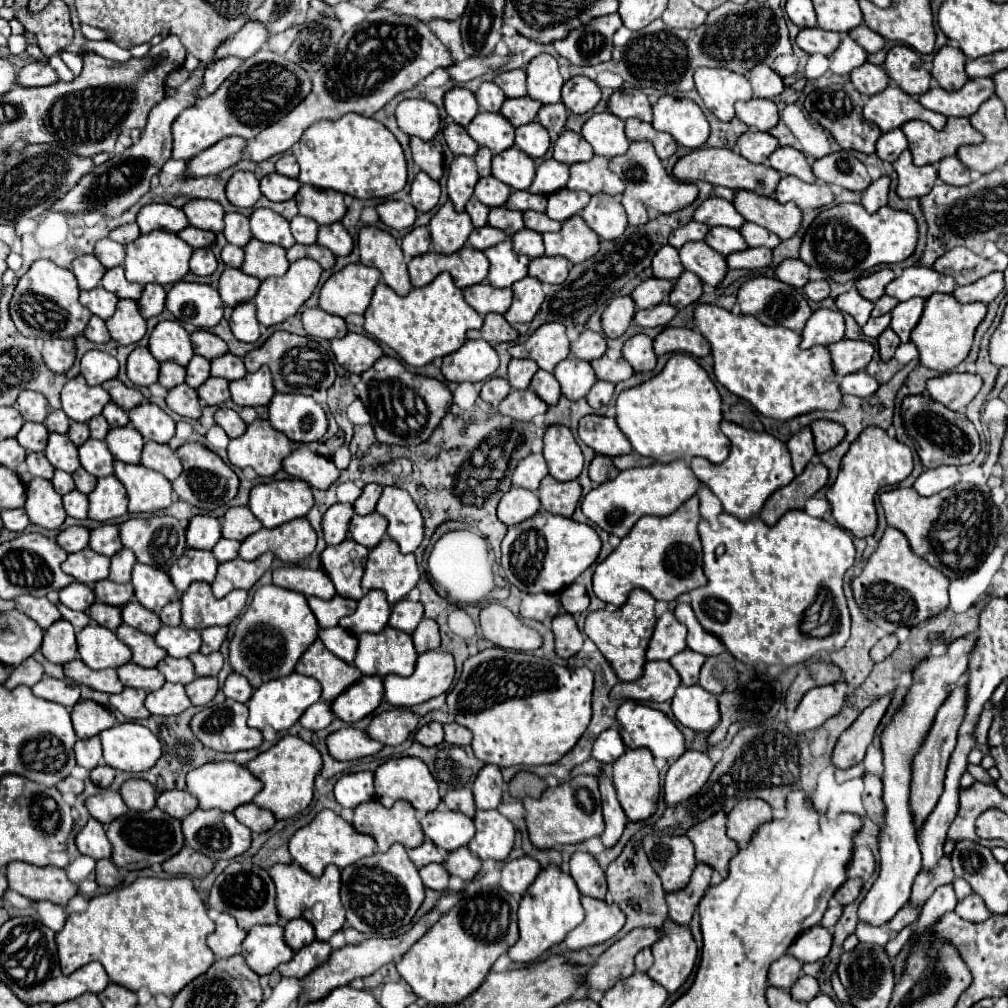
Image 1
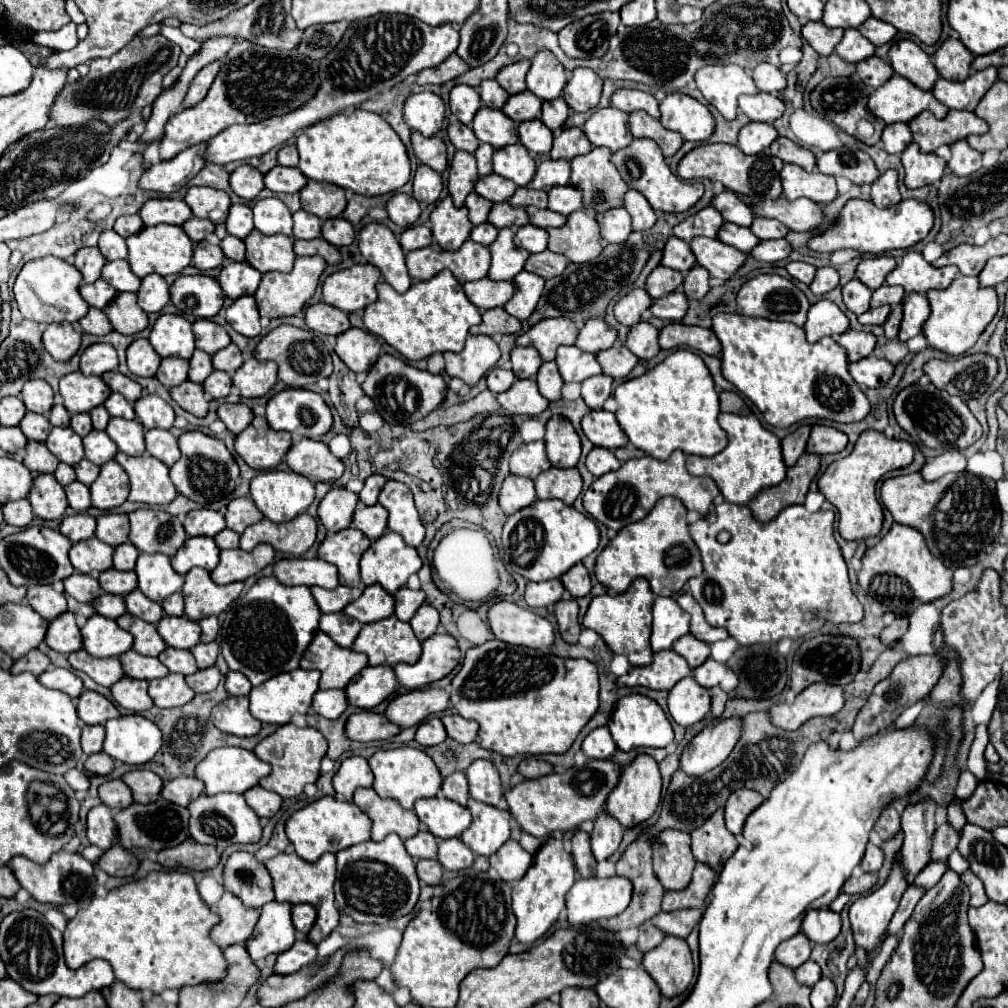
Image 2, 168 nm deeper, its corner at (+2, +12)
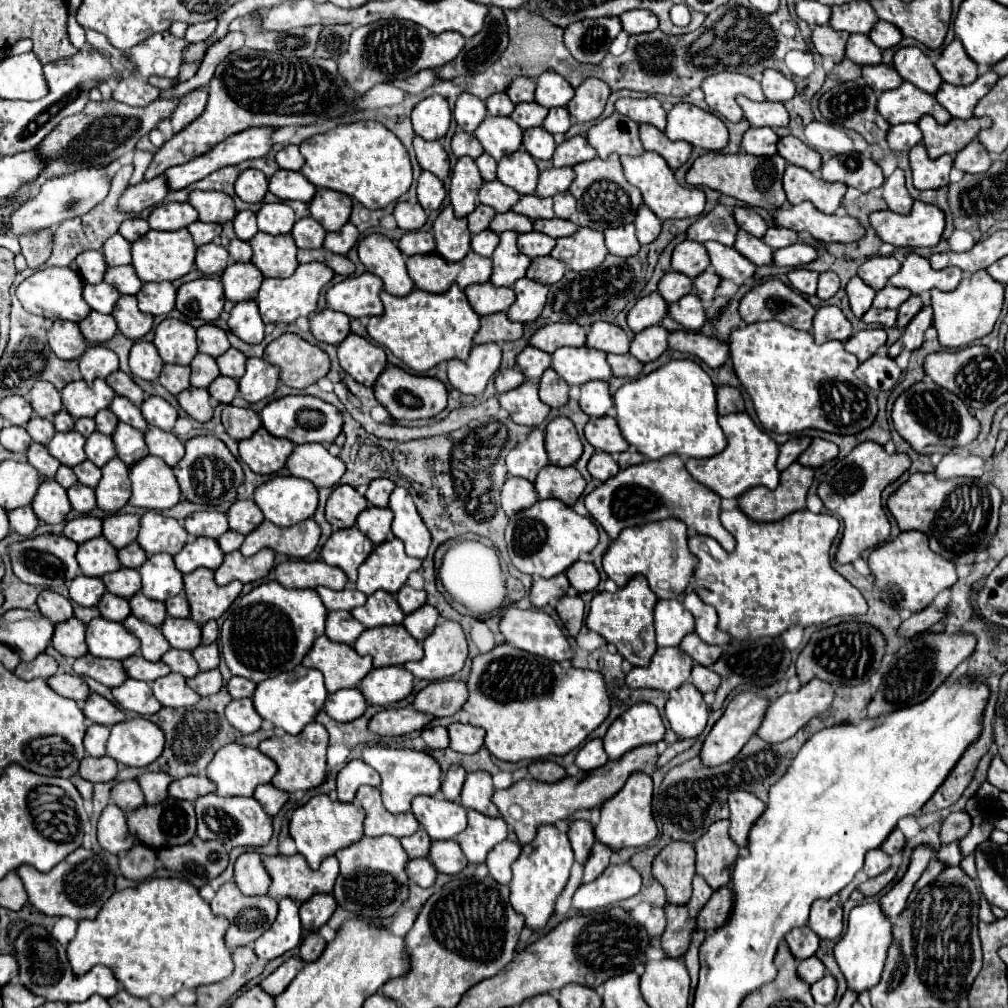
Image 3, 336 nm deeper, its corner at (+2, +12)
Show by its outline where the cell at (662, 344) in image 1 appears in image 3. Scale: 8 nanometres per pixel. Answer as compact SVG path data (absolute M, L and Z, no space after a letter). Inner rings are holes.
M678 330L670 334L670 348L686 354L698 356L706 366L720 368L730 358L730 346L714 336L704 336L700 332Z

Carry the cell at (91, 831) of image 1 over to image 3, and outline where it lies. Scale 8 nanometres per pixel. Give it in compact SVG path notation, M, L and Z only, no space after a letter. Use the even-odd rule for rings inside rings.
M108 804L98 822L100 846L112 854L126 854L134 846L134 840L128 838L130 832L126 824L126 812L122 812L116 804Z

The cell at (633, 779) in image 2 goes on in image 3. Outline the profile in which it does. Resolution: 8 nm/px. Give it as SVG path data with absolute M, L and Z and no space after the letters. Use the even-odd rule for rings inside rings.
M644 772L632 774L624 788L616 796L608 798L600 808L600 822L594 826L594 836L600 844L612 850L620 850L628 846L646 846L656 838L656 834L658 828L652 818L652 778Z

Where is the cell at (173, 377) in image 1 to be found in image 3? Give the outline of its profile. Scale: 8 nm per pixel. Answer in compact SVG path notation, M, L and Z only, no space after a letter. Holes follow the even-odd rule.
M164 364L160 374L160 384L174 396L184 392L186 388L190 388L190 366Z

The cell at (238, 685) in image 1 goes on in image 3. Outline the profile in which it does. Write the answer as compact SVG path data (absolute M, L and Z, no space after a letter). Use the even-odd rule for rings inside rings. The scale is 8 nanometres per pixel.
M232 676L226 688L228 688L228 692L230 692L230 696L232 696L232 698L246 698L246 696L252 696L252 694L254 694L256 684L254 684L254 682L250 682L248 678Z

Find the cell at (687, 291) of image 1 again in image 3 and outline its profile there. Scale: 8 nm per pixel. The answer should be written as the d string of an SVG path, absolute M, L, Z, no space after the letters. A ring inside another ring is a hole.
M706 270L704 274L700 274L694 280L694 294L698 298L702 298L704 302L712 302L718 284L720 284L720 276L716 272L712 272L712 270Z

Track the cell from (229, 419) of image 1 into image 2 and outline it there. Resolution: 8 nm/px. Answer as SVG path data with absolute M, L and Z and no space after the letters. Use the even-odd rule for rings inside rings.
M224 402L218 406L218 418L226 424L228 430L232 430L234 434L240 434L246 426L250 426L254 414L246 404Z

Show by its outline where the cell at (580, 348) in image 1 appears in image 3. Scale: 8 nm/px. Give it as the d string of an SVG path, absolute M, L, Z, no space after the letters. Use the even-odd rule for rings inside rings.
M596 322L596 326L590 326L588 330L586 346L602 352L626 354L630 348L630 338L620 326L612 322Z

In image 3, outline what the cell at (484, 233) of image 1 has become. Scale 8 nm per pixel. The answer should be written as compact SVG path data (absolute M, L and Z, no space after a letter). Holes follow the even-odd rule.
M484 230L478 236L472 236L472 250L476 254L480 254L480 256L488 256L490 258L494 248L498 246L498 242L500 242L498 234L494 234L492 230Z

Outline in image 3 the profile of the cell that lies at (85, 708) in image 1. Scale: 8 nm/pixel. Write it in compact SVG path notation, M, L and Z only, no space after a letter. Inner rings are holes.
M90 694L88 700L84 702L82 708L84 716L88 720L92 720L94 724L106 724L106 726L114 726L118 722L124 722L126 716L120 708L116 708L112 702L108 702L106 698L102 698L100 694Z

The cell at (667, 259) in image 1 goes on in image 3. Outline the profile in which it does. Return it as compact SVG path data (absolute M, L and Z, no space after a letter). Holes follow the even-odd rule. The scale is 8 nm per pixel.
M684 240L674 248L672 254L672 270L686 274L688 278L696 278L710 266L710 256L700 242Z

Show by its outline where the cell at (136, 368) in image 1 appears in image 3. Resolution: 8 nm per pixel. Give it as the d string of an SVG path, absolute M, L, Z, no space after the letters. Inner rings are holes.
M136 342L130 352L130 370L142 380L156 380L164 362L152 342Z

